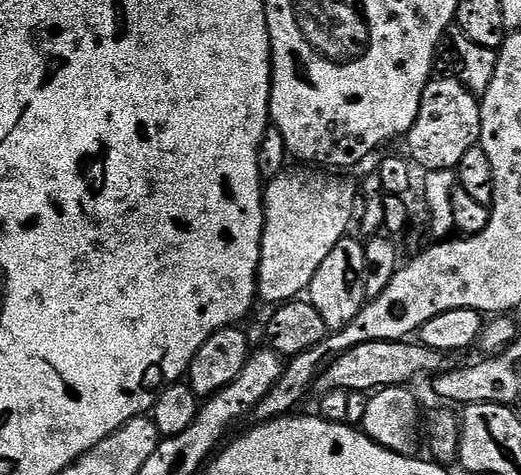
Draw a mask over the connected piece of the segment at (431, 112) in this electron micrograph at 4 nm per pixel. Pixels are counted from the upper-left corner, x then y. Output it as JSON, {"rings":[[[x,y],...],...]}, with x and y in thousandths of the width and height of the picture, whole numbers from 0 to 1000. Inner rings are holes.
{"rings":[[[829,164],[808,196],[808,229],[800,229],[800,255],[793,255],[777,286],[781,309],[789,316],[785,335],[798,354],[814,352],[814,362],[873,360],[885,331],[900,314],[919,307],[923,288],[921,211],[879,164]]]}

